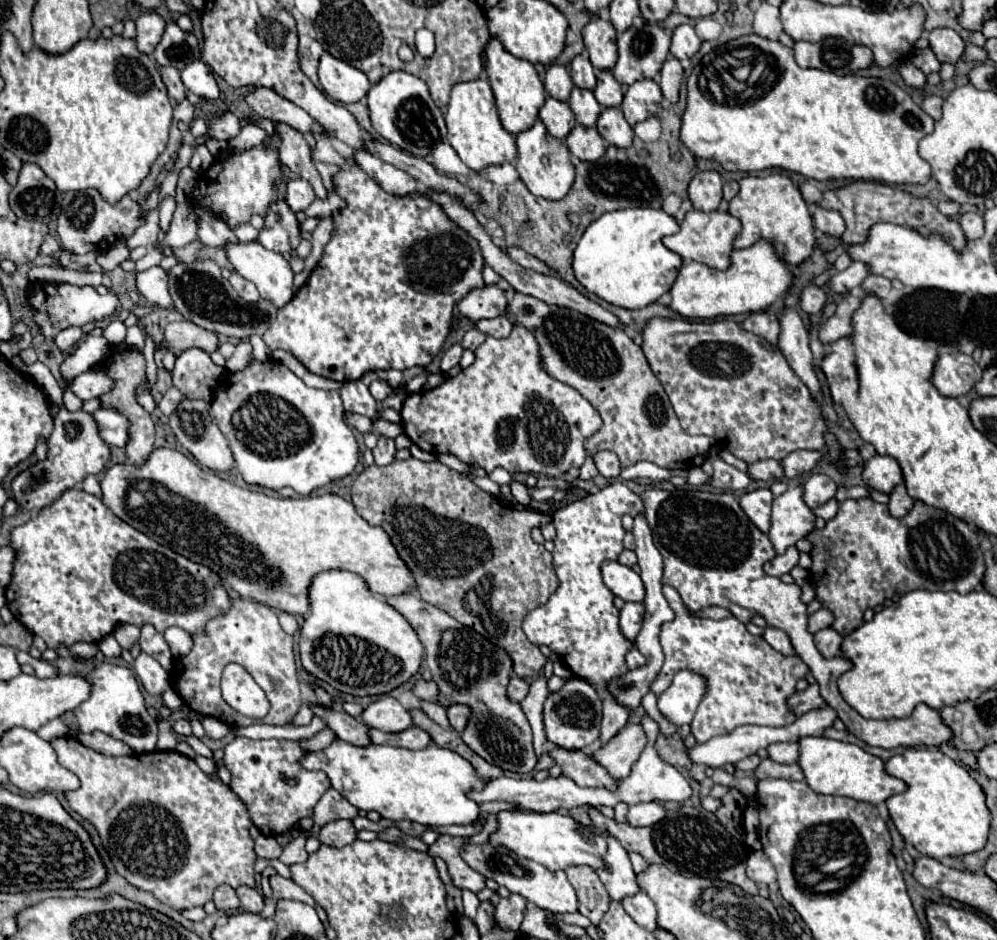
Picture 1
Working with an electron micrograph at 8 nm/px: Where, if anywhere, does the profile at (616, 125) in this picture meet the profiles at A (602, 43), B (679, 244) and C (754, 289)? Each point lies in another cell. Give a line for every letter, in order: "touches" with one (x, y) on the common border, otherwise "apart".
A: apart
B: apart
C: apart

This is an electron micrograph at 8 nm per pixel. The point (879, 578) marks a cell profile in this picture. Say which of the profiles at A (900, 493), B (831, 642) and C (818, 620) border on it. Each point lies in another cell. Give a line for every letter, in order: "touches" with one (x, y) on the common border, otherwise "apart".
A: touches (896, 516)
B: touches (836, 630)
C: touches (832, 614)

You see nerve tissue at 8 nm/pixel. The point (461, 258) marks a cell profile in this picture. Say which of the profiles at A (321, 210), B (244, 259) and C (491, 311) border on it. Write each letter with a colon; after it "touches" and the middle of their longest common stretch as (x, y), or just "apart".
A: touches (341, 198)
B: touches (287, 303)
C: touches (469, 292)

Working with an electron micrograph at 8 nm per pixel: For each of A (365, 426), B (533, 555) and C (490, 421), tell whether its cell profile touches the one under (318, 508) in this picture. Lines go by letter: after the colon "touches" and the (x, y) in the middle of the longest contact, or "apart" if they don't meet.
A: apart
B: touches (389, 538)
C: apart

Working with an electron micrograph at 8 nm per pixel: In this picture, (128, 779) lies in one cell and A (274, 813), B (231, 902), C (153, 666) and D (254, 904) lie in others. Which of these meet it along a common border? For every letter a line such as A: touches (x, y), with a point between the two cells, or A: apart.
A: touches (243, 802)
B: touches (222, 884)
C: apart
D: touches (245, 886)

